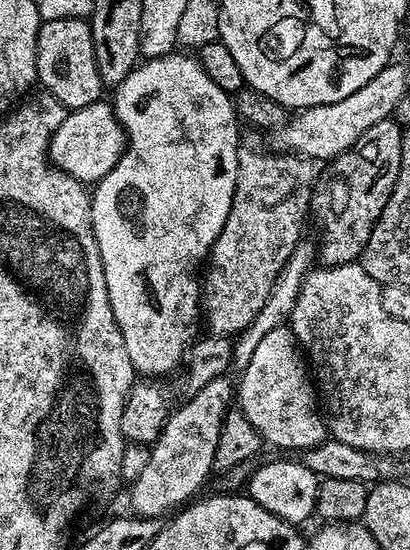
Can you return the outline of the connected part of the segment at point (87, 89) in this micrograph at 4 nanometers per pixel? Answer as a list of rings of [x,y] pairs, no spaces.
[[[46,19],[37,34],[37,83],[69,111],[78,111],[102,98],[103,84],[95,65],[95,45],[85,19]]]

